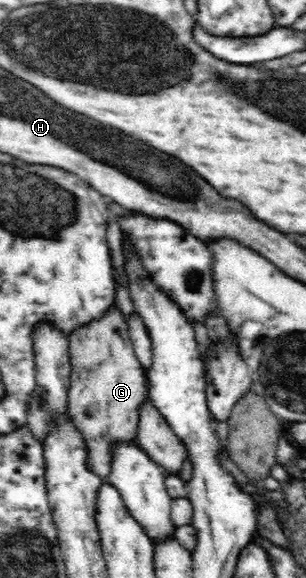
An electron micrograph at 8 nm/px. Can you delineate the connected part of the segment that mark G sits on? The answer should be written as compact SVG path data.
M115 303L104 317L74 329L68 339L71 373L67 411L84 438L90 470L107 483L113 461L112 445L136 440L140 407L150 400L146 369L133 350L126 317Z

